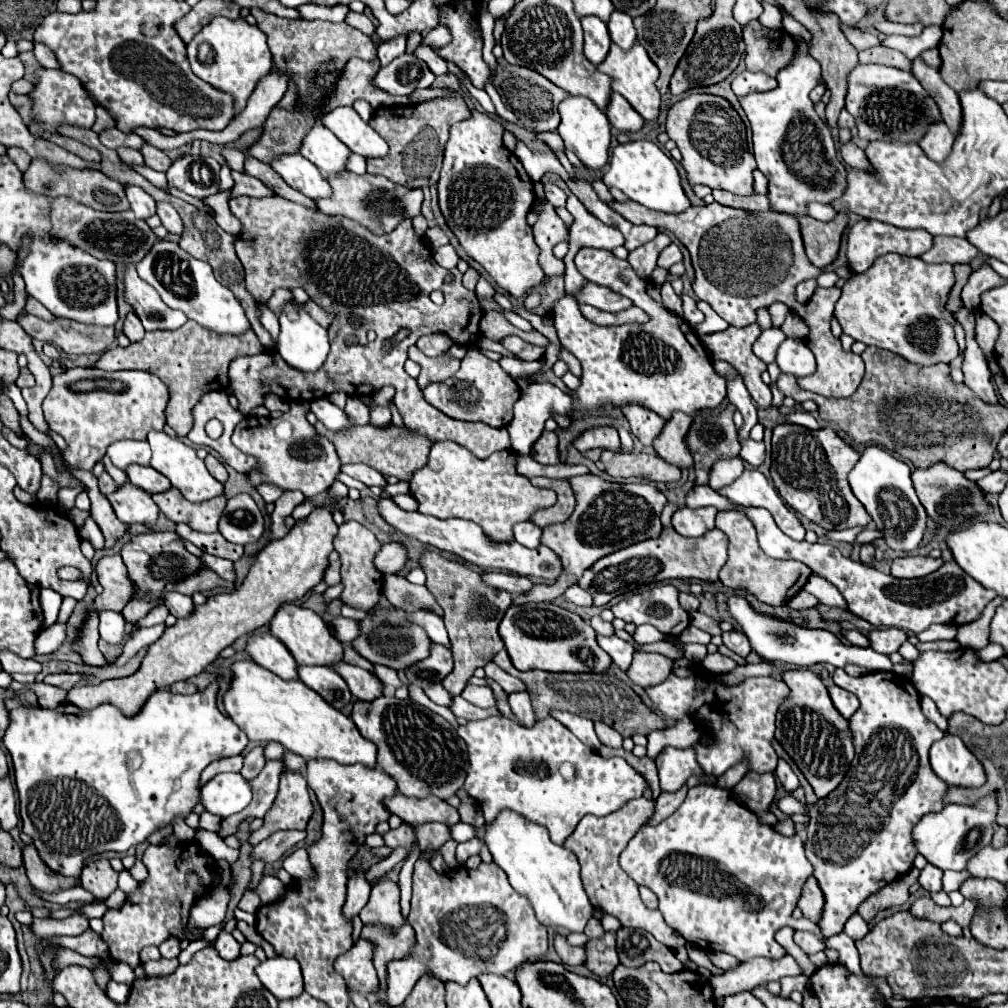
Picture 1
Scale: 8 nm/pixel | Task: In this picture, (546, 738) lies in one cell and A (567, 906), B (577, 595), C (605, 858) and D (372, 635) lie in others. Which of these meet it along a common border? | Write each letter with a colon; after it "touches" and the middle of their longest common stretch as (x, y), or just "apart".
A: touches (529, 821)
B: apart
C: touches (599, 816)
D: apart

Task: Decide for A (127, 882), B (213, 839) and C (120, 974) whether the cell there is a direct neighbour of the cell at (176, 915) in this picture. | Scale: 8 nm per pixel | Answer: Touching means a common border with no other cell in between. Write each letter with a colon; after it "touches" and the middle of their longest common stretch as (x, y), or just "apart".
A: touches (134, 889)
B: touches (204, 850)
C: touches (127, 963)

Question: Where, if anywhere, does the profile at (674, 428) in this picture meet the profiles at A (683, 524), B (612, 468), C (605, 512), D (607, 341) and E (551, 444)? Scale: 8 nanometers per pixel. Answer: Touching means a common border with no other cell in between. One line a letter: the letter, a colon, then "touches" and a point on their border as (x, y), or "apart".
A: apart
B: touches (667, 461)
C: apart
D: touches (679, 411)
E: apart

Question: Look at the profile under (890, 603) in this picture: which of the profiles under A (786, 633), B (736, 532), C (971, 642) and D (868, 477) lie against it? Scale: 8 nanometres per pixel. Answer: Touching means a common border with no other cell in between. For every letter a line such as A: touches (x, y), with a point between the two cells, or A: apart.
A: apart
B: touches (770, 555)
C: touches (979, 614)
D: apart

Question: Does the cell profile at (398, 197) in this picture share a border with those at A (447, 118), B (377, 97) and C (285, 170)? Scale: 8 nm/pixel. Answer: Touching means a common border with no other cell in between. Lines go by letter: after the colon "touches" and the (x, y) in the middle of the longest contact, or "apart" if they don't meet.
A: touches (394, 181)
B: apart
C: touches (331, 189)

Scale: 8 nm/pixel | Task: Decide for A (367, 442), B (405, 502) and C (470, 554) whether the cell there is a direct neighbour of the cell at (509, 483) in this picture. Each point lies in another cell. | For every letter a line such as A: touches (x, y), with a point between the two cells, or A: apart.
A: touches (424, 465)
B: touches (415, 500)
C: touches (469, 521)

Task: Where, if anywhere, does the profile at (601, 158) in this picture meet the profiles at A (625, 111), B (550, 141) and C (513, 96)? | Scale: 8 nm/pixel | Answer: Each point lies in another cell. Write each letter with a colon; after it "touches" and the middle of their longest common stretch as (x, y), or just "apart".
A: touches (608, 119)
B: touches (561, 139)
C: touches (558, 112)

